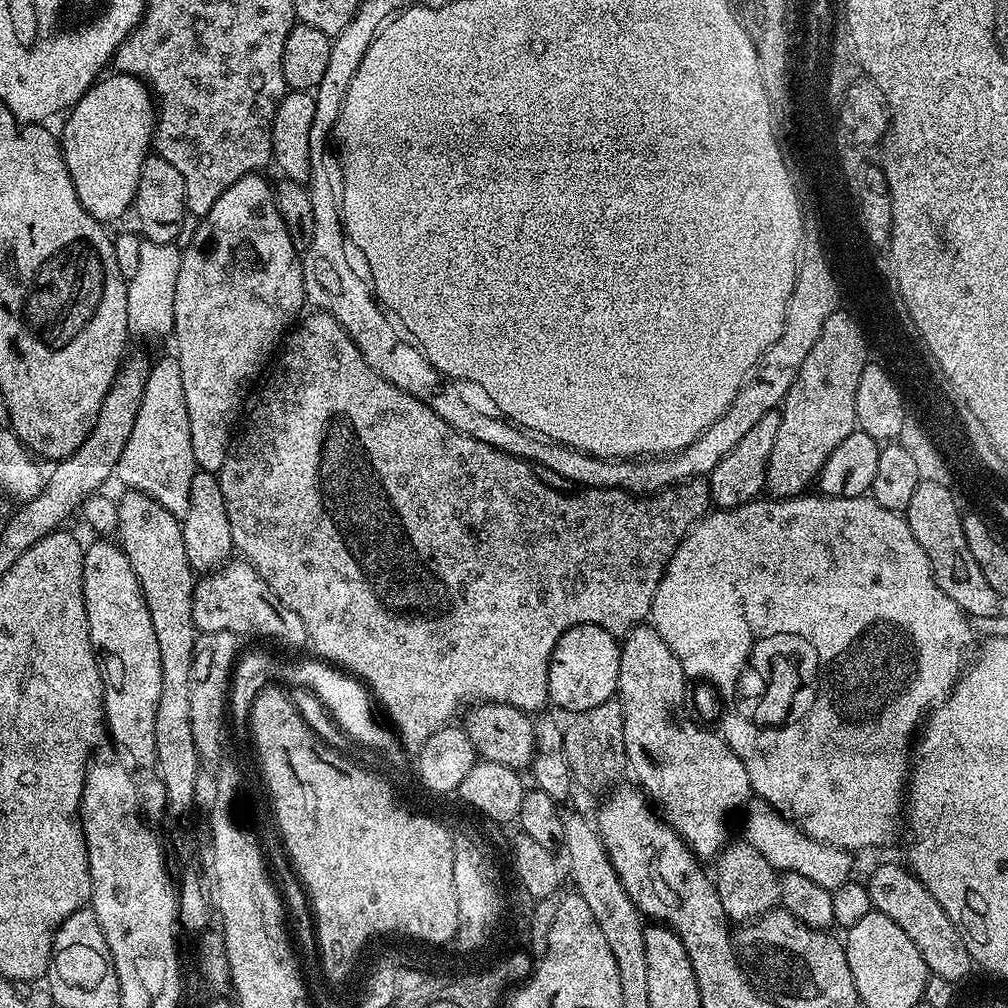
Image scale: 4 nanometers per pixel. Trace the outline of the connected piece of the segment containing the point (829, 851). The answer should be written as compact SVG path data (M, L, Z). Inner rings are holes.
M759 798L753 799L747 805L744 814L743 839L747 840L750 846L754 846L754 850L758 850L758 854L762 854L762 858L766 858L766 862L770 862L770 866L775 868L777 873L803 874L805 878L811 878L814 882L818 882L818 886L829 890L853 879L851 851L835 848L810 838L787 816L781 816L776 809Z

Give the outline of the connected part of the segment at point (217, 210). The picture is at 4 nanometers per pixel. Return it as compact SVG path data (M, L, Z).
M253 174L238 178L238 182L234 182L234 186L230 186L230 190L226 190L226 194L222 194L222 198L218 198L218 202L214 202L214 206L210 206L208 213L197 223L200 225L197 226L192 241L186 246L183 245L180 253L178 286L174 286L174 341L176 340L174 355L182 370L182 390L186 394L186 414L190 414L190 442L194 446L197 469L201 472L219 474L222 470L234 444L232 431L236 428L236 419L239 418L240 411L244 408L244 399L247 398L252 383L259 378L260 371L263 370L264 363L268 360L268 355L272 351L272 355L277 351L282 337L297 323L298 317L305 311L303 308L306 308L304 266L301 257L296 251L294 242L290 242L290 234L286 234L282 214L276 205L276 193L273 185L271 183L268 185L262 177L263 175Z

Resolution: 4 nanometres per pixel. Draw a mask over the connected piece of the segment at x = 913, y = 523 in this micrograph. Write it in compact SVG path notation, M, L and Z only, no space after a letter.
M921 479L920 485L914 490L914 498L910 498L910 506L906 509L906 519L914 538L918 540L918 546L926 552L926 558L930 560L932 573L946 598L954 598L958 606L967 612L969 617L980 620L988 620L999 617L998 600L1001 593L972 592L972 588L958 588L954 582L954 568L952 568L952 540L956 538L958 524L964 524L962 511L956 505L952 492L944 484L936 480Z

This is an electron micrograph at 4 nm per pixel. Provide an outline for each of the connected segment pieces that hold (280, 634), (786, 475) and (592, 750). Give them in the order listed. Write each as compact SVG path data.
M232 558L219 568L201 575L192 590L192 618L201 633L230 631L245 636L269 636L280 644L296 648L307 645L306 626L294 610L286 607L266 586L262 577L243 558Z
M837 310L822 322L822 334L814 346L810 346L810 354L802 358L802 366L784 396L782 411L780 412L780 425L778 438L774 438L774 450L770 450L768 463L768 479L766 488L773 497L787 498L798 496L809 491L814 481L819 477L822 466L830 454L842 442L842 438L857 431L856 423L856 395L858 394L858 378L862 370L870 362L870 354L861 343L862 333L856 329L851 313L847 310Z
M613 698L592 706L588 710L573 713L571 720L564 726L563 750L566 754L568 768L571 770L573 783L590 792L609 791L619 780L622 772L627 769L627 756L625 754L625 718L619 699Z

